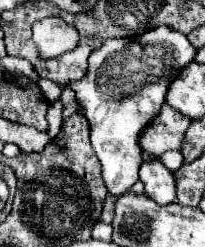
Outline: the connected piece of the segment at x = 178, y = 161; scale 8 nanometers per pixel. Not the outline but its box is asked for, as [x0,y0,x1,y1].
[160,151,184,171]

